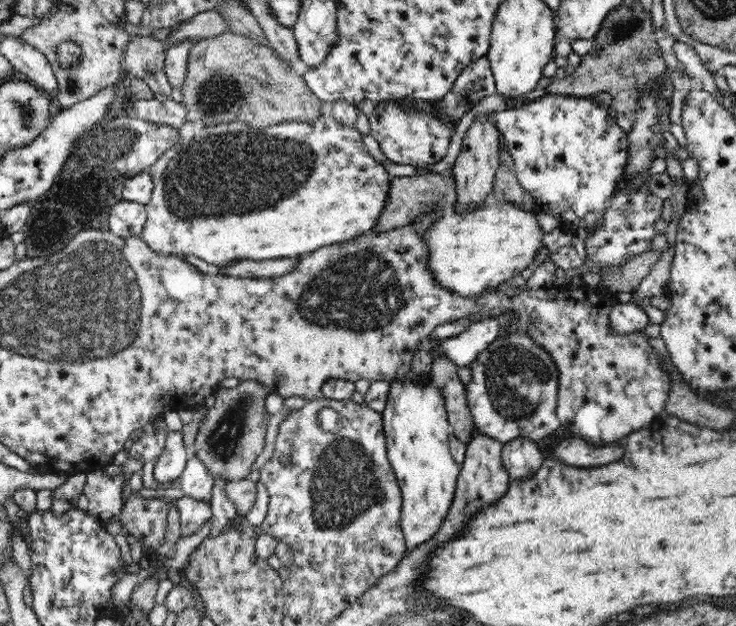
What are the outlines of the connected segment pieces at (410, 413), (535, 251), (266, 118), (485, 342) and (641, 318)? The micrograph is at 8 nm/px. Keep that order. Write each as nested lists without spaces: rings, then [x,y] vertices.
[[[410,370],[404,380],[399,376],[390,380],[385,408],[380,412],[380,415],[383,419],[382,430],[388,461],[390,461],[402,493],[401,529],[407,544],[407,551],[409,551],[416,549],[419,544],[429,541],[440,530],[456,492],[461,465],[454,460],[449,449],[451,427],[444,395],[433,381],[432,376],[420,378]]]
[[[490,200],[476,212],[459,216],[448,212],[427,232],[429,246],[429,268],[440,285],[464,296],[477,296],[498,287],[508,280],[520,276],[523,270],[534,267],[534,260],[544,250],[542,239],[546,232],[538,223],[537,212],[528,212],[516,203]]]
[[[228,31],[194,42],[186,60],[186,80],[181,86],[182,103],[186,107],[187,120],[204,122],[208,130],[221,124],[241,122],[252,128],[264,128],[276,124],[299,120],[312,122],[320,116],[322,102],[308,88],[304,79],[278,54],[244,35]]]
[[[484,319],[471,325],[458,336],[444,339],[439,346],[439,352],[449,356],[455,365],[469,366],[492,341],[499,337],[504,326],[504,319]]]
[[[628,299],[619,301],[608,314],[608,325],[612,335],[627,335],[642,331],[648,323],[648,315]]]

